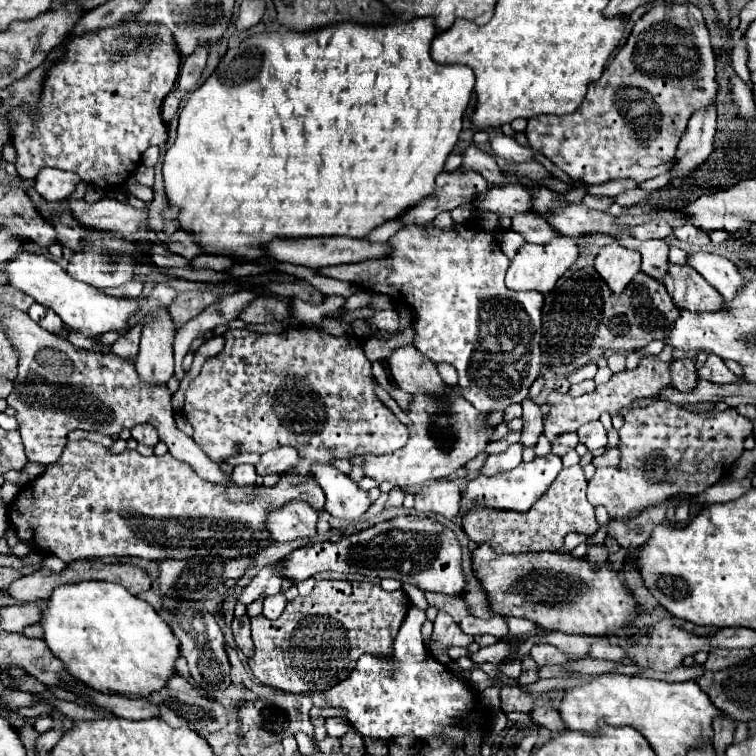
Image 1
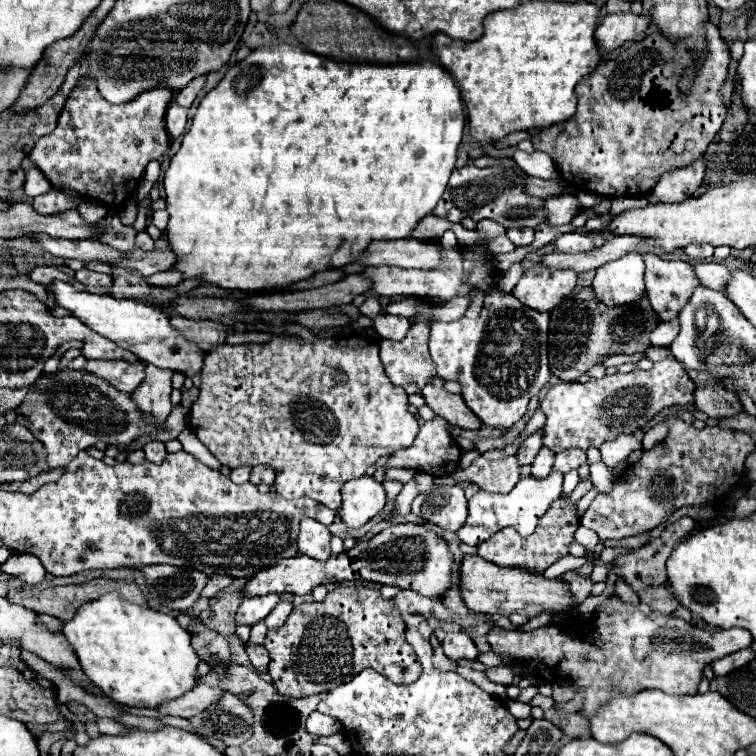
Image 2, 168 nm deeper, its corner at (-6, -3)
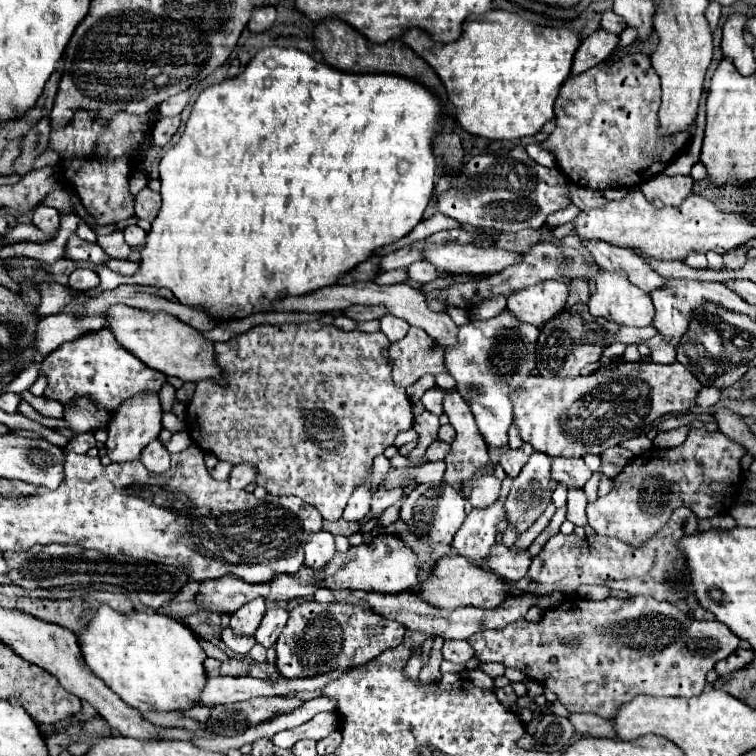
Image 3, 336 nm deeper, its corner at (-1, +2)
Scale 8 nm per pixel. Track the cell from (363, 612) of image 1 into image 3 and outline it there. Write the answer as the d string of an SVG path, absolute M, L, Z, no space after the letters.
M305 601L289 611L289 621L283 627L277 643L277 669L287 679L307 675L323 675L323 671L347 669L363 665L385 649L403 643L405 627L397 621L383 619L375 611L353 603L317 603Z

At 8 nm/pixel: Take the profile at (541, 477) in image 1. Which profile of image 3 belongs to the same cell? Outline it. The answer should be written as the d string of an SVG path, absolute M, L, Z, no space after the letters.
M497 499L489 507L471 509L453 537L453 547L459 555L467 557L471 563L479 563L487 557L489 547L497 537L497 523L507 519L505 501Z

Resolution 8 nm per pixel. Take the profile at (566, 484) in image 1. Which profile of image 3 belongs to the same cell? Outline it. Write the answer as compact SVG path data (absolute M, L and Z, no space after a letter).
M497 541L495 547L491 547L487 559L483 561L483 567L495 571L497 575L501 575L509 581L519 581L521 577L525 577L529 573L531 561L533 561L533 557L531 557L529 549L513 551L507 545L503 545L501 541Z

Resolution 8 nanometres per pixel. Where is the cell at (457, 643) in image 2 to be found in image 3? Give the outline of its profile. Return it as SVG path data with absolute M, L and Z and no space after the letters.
M445 641L443 643L443 659L453 661L453 663L465 663L475 655L475 651L471 651L467 641Z

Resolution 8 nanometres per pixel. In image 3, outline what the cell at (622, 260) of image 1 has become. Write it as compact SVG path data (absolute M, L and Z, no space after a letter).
M599 271L595 293L589 297L591 315L617 321L619 325L651 325L653 303L649 293L631 285L623 271Z

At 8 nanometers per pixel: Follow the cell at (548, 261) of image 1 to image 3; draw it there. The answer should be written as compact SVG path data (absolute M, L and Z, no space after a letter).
M551 279L537 283L535 287L525 287L509 295L507 309L525 323L543 325L547 319L557 315L567 301L569 283L565 279Z

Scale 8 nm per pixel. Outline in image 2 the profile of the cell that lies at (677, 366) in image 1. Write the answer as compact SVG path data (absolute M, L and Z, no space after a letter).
M698 386L694 392L694 406L710 418L730 418L744 412L744 406L734 392L714 386Z

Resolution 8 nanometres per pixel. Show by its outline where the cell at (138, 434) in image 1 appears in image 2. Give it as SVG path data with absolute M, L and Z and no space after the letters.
M148 442L144 446L144 454L146 454L146 460L152 462L152 464L162 464L164 458L166 458L166 448L162 442Z

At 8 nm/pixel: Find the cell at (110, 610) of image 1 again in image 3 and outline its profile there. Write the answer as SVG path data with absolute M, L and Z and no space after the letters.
M99 605L95 615L77 633L89 669L127 705L139 711L175 711L197 705L205 685L205 651L195 633L173 617L153 613L119 613Z

